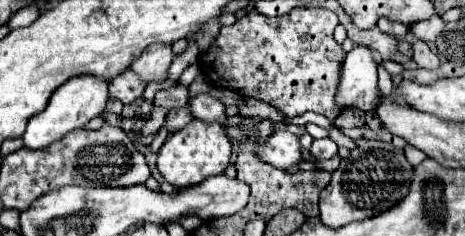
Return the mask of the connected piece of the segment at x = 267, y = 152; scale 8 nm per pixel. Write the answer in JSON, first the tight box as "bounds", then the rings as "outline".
{"bounds":[255,130,301,168],"outline":[[[277,130],[273,136],[267,138],[265,144],[255,148],[255,154],[275,168],[289,168],[301,162],[301,144],[295,134]]]}

